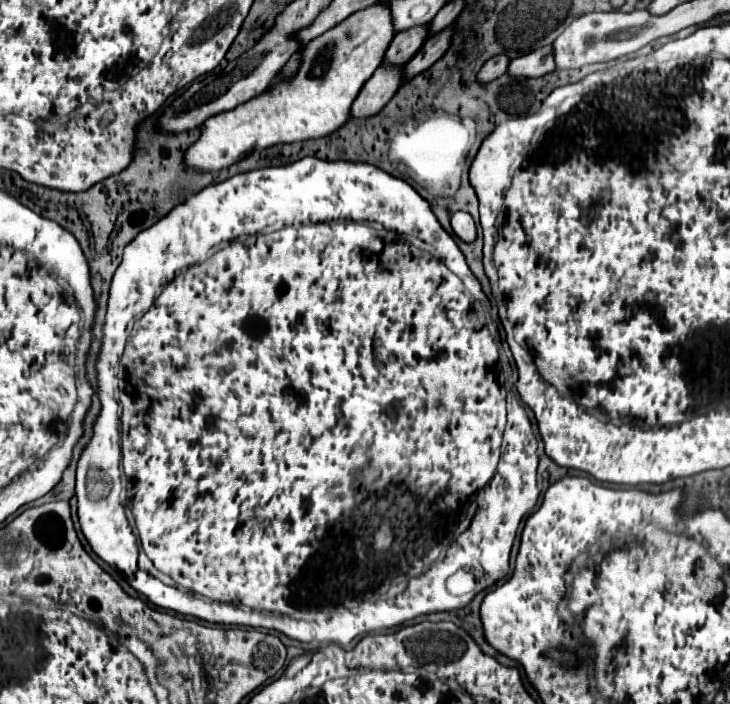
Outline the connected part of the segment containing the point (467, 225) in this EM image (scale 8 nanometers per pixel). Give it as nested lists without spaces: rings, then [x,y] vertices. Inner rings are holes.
[[[457,211],[453,217],[451,217],[451,227],[455,231],[455,235],[465,241],[465,243],[471,243],[477,235],[477,229],[475,229],[475,221],[469,213],[465,211]]]

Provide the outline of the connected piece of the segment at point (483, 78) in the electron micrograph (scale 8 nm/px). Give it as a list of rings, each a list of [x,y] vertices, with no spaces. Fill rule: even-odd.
[[[497,55],[497,57],[491,57],[483,67],[481,67],[481,71],[479,71],[479,75],[477,75],[477,79],[481,81],[481,83],[487,83],[487,81],[493,81],[493,79],[497,79],[497,77],[501,77],[501,75],[505,75],[507,73],[507,69],[509,69],[509,57],[505,57],[505,55]]]

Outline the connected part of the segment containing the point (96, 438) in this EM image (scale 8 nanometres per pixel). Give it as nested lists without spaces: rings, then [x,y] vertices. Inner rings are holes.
[[[305,157],[293,165],[283,165],[283,167],[263,167],[259,171],[247,171],[247,173],[241,173],[241,175],[235,175],[223,183],[217,183],[217,185],[209,185],[205,187],[203,191],[195,193],[193,197],[189,197],[185,203],[177,205],[169,215],[165,215],[161,221],[157,221],[155,225],[151,225],[149,229],[141,231],[127,247],[125,247],[125,253],[123,253],[123,261],[119,265],[119,269],[115,271],[115,274],[111,281],[111,291],[109,291],[109,305],[107,305],[107,315],[105,315],[105,327],[103,327],[103,345],[101,345],[101,353],[99,353],[99,359],[97,359],[97,379],[99,379],[99,399],[101,399],[101,413],[95,421],[95,427],[93,427],[93,439],[89,441],[89,445],[85,447],[81,459],[79,459],[79,467],[77,467],[77,485],[75,485],[75,497],[77,497],[77,513],[79,513],[79,525],[81,525],[81,531],[87,539],[87,543],[91,545],[91,549],[105,561],[109,563],[111,567],[119,569],[125,573],[125,577],[129,579],[129,585],[143,593],[153,605],[157,607],[163,607],[163,609],[169,609],[169,611],[175,611],[175,613],[181,613],[181,615],[187,615],[187,617],[197,617],[201,621],[209,621],[209,623],[217,623],[217,625],[245,625],[245,627],[263,627],[263,629],[273,629],[273,631],[281,631],[285,633],[287,637],[291,639],[297,639],[301,643],[309,643],[309,641],[319,641],[319,643],[337,643],[344,649],[351,648],[351,641],[357,637],[357,635],[365,635],[367,633],[373,633],[373,631],[384,632],[387,629],[397,627],[409,619],[415,619],[419,615],[429,615],[429,613],[439,613],[439,611],[453,611],[453,609],[463,609],[473,597],[475,593],[491,587],[493,583],[497,583],[499,579],[503,579],[507,573],[509,573],[510,568],[510,553],[513,547],[513,541],[515,541],[515,535],[517,535],[517,527],[521,523],[521,519],[525,515],[529,515],[537,503],[537,497],[539,497],[539,491],[537,491],[537,463],[539,463],[539,457],[537,457],[537,439],[533,435],[533,429],[531,429],[531,421],[527,417],[525,408],[522,402],[514,390],[514,383],[517,380],[516,371],[505,372],[504,370],[517,370],[515,360],[509,349],[508,343],[506,346],[501,344],[500,333],[498,324],[495,321],[489,321],[493,324],[488,324],[485,317],[477,311],[475,301],[482,302],[486,299],[482,287],[477,280],[477,278],[470,271],[465,255],[459,249],[457,243],[453,237],[441,227],[441,223],[437,221],[437,217],[433,215],[429,203],[409,185],[405,183],[403,179],[397,179],[385,171],[381,171],[379,167],[375,165],[369,165],[369,163],[349,163],[349,161],[321,161],[321,159],[315,159],[315,157]],[[353,219],[363,219],[363,221],[379,221],[383,225],[385,231],[391,231],[391,235],[383,235],[379,233],[377,229],[371,229],[369,225],[363,225],[363,223],[357,223]],[[413,237],[419,239],[421,243],[433,247],[441,259],[433,257],[429,251],[417,247],[413,243]],[[119,372],[119,377],[121,377],[121,389],[125,389],[125,395],[131,399],[131,405],[125,405],[121,413],[121,425],[119,425],[119,399],[117,395],[121,394],[119,388],[119,379],[117,377]],[[119,459],[121,459],[121,467],[123,467],[123,473],[125,477],[131,481],[131,489],[129,489],[129,497],[127,497],[127,507],[133,511],[135,515],[135,521],[137,521],[137,529],[141,529],[141,547],[143,551],[147,553],[147,557],[155,563],[155,567],[169,575],[177,585],[165,585],[161,583],[159,579],[151,577],[149,573],[141,571],[138,565],[139,557],[139,545],[137,542],[137,537],[134,535],[133,530],[129,527],[129,521],[125,517],[125,507],[119,499],[119,493],[121,493],[121,467],[119,467]],[[477,493],[477,513],[475,517],[471,519],[471,525],[463,531],[467,533],[467,539],[461,539],[463,533],[455,535],[449,531],[445,533],[445,525],[449,521],[449,515],[455,515],[455,511],[459,507],[463,507],[471,495]],[[431,547],[445,547],[443,551],[443,559],[435,559],[433,563],[427,563],[427,553],[431,551]],[[457,569],[465,569],[465,571],[471,571],[477,579],[477,591],[475,593],[469,593],[469,595],[463,595],[463,597],[453,597],[447,589],[445,589],[445,581],[447,577],[451,577]]]

